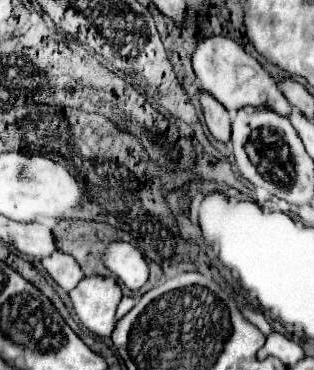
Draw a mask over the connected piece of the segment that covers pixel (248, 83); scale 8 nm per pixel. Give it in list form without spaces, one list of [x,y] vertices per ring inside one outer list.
[[[203,36],[197,38],[191,54],[193,72],[199,80],[201,90],[209,92],[213,98],[217,98],[229,112],[235,112],[243,106],[255,106],[255,108],[271,108],[277,114],[287,116],[291,112],[291,104],[285,100],[281,90],[277,88],[277,82],[263,70],[263,66],[243,50],[243,46],[227,36]]]

